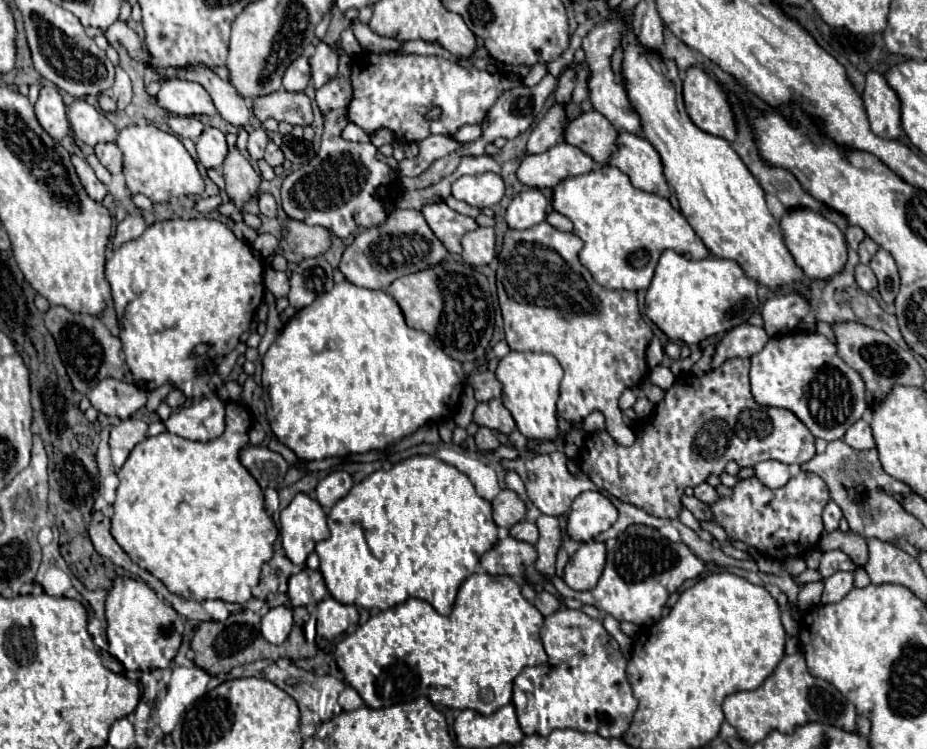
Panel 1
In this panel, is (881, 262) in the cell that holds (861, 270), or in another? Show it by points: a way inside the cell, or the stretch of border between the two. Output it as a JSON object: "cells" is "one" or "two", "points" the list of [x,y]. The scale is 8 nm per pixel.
{"cells":"two","points":[[869,264],[869,266],[872,268],[872,271],[874,271],[876,277],[878,278],[878,288],[876,292]]}

